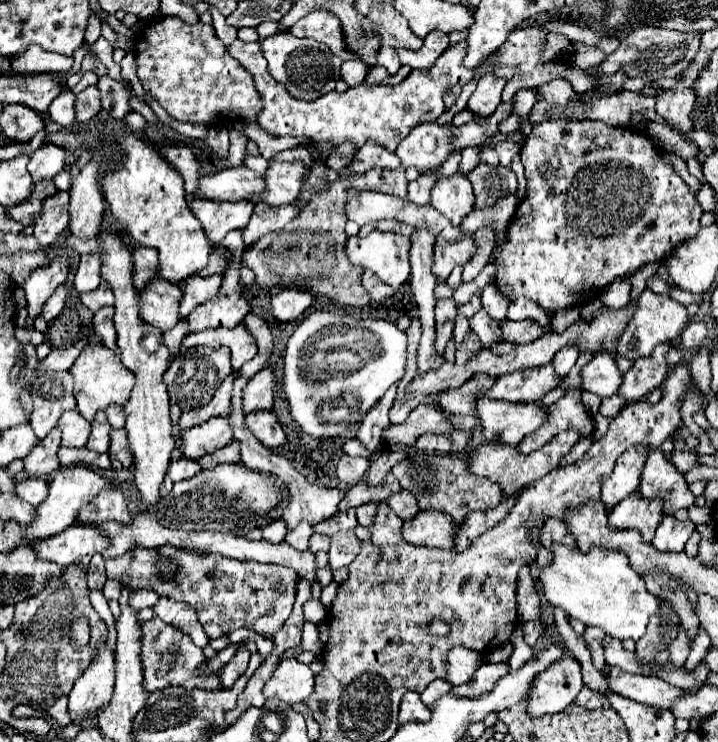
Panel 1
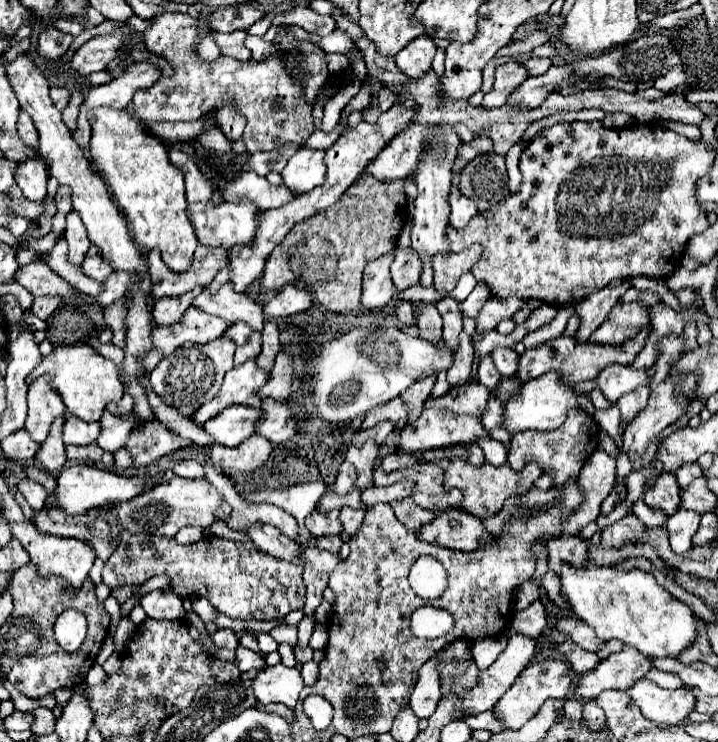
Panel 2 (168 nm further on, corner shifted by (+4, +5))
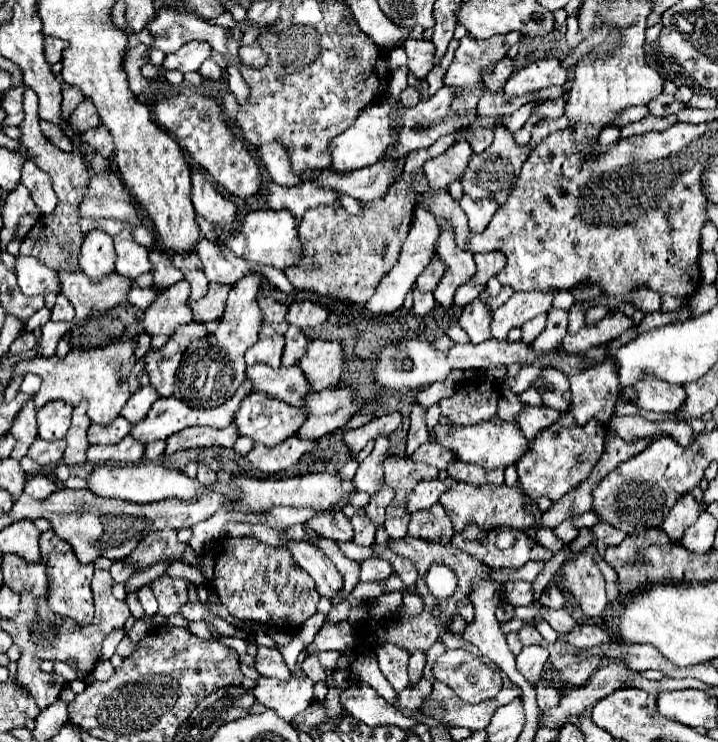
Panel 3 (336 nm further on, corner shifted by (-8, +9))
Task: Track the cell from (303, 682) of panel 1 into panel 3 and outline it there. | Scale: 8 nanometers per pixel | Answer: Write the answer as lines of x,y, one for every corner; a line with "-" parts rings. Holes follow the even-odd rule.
294,674
290,682
260,676
254,686
254,698
266,708
276,710
276,714
280,714
286,722
292,722
298,712
312,704
312,686
314,682
310,678
298,680

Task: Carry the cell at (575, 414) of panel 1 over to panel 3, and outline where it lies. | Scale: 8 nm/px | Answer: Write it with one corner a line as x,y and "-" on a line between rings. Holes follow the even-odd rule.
562,414
560,424
544,430
532,444
530,450
520,462
518,468
518,482
524,490
524,494
532,500
538,500
540,496
548,496
552,502
558,502
564,494
574,490
580,482
584,482
596,462
600,460
600,454
604,450
604,434
606,428
598,420
590,420
586,426
578,426
576,420
569,414

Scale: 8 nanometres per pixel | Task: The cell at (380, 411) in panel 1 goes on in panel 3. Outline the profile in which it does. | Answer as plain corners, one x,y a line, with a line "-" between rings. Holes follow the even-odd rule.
382,486
382,490
370,498
370,504
366,508
366,516
372,520
374,526
382,526
386,518
386,506
392,502
394,494
388,486

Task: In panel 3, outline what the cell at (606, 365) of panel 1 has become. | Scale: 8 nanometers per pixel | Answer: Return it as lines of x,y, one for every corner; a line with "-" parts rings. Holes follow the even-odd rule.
640,382
640,386
634,386
638,392
636,406
648,412
658,412
658,414
670,414
676,412
684,400
686,392
682,386
668,386
668,382

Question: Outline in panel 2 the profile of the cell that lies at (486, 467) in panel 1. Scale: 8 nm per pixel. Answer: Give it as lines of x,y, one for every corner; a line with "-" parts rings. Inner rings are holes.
454,458
450,460
448,468
446,468
446,478
444,478
444,486
446,488
460,488
464,492
464,500
462,500
462,508
468,510
470,514
484,518
488,514
494,514
500,510
502,502
508,496
516,496
516,494
526,494
532,484
542,476
542,466
538,466
536,462
530,462
524,470
512,470
508,464
502,466
492,466
490,462
484,462
482,466
474,466
472,462
464,460
464,458

